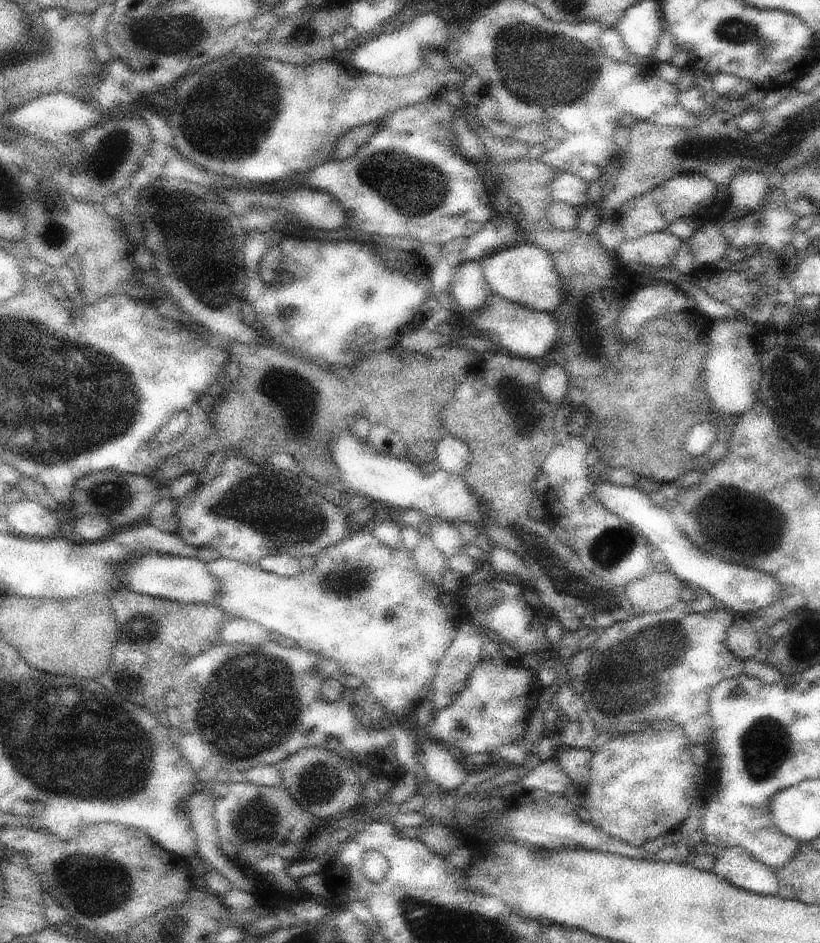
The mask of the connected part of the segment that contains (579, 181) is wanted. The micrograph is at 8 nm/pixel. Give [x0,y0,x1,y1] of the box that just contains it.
[549,172,591,210]

